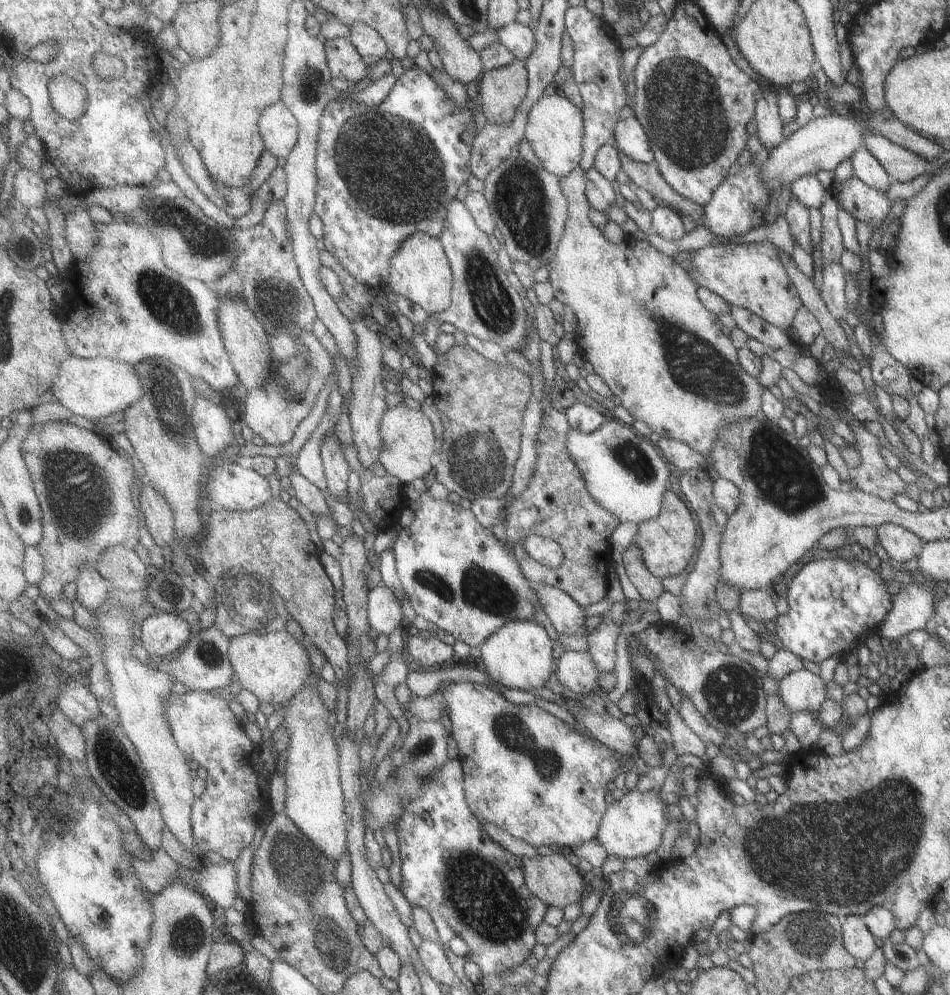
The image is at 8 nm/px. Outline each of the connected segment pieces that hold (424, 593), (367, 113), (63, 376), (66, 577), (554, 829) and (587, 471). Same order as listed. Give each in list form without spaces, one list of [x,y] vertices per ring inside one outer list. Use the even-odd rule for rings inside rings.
[[[426,492],[418,497],[420,507],[415,512],[416,517],[408,528],[401,530],[392,547],[397,574],[416,615],[470,647],[481,646],[505,622],[515,618],[534,620],[535,606],[539,600],[533,585],[522,576],[513,553],[481,526],[471,509],[451,500],[435,500]]]
[[[413,65],[409,70],[405,70],[404,73],[399,76],[398,78],[398,84],[391,90],[391,94],[381,102],[378,106],[366,106],[365,104],[361,104],[359,102],[356,102],[353,99],[337,99],[336,101],[333,101],[329,104],[328,109],[325,110],[324,117],[321,118],[321,131],[320,131],[320,138],[317,138],[317,155],[316,155],[316,174],[317,174],[317,186],[319,189],[316,191],[316,214],[320,217],[323,223],[323,234],[322,239],[324,241],[325,250],[328,251],[330,254],[333,254],[343,266],[345,266],[345,269],[359,282],[360,284],[365,284],[367,287],[372,287],[373,289],[381,289],[388,285],[389,281],[389,274],[390,270],[392,269],[392,261],[393,256],[399,252],[401,249],[401,246],[404,245],[405,240],[407,238],[412,237],[413,234],[416,234],[417,232],[423,232],[426,234],[429,234],[433,237],[440,237],[441,232],[445,229],[445,218],[448,218],[449,213],[449,204],[453,202],[453,198],[457,196],[457,192],[459,192],[459,188],[463,186],[463,184],[467,184],[469,182],[469,178],[471,176],[474,176],[472,174],[472,149],[473,149],[473,143],[465,143],[463,140],[461,140],[461,136],[463,136],[463,132],[465,130],[469,130],[470,126],[473,126],[473,114],[471,110],[464,109],[464,108],[457,108],[455,106],[455,102],[445,94],[445,90],[423,70],[423,68],[419,68],[418,66]]]
[[[70,357],[60,367],[60,374],[49,391],[53,401],[69,408],[73,414],[93,421],[124,412],[129,406],[141,401],[145,395],[144,383],[141,382],[135,365],[105,357]]]
[[[69,422],[36,423],[23,442],[22,450],[44,515],[44,540],[36,546],[41,556],[45,558],[45,574],[43,574],[43,580],[38,584],[40,596],[57,615],[74,619],[73,604],[64,597],[63,588],[71,582],[76,583],[85,565],[97,569],[97,562],[101,554],[104,554],[109,546],[118,544],[133,551],[140,546],[141,514],[139,514],[139,503],[133,502],[131,488],[134,482],[143,485],[147,480],[135,480],[133,466],[127,461],[129,456],[111,450],[106,436]]]
[[[443,682],[447,713],[452,724],[451,733],[457,742],[458,757],[464,767],[464,790],[469,807],[479,820],[491,822],[497,828],[530,846],[572,848],[595,837],[597,824],[605,812],[609,794],[607,783],[621,770],[614,752],[579,734],[551,716],[539,706],[509,704],[497,692],[473,682]]]
[[[613,419],[593,432],[581,434],[570,430],[565,436],[569,459],[579,470],[589,497],[601,508],[609,510],[619,523],[641,522],[659,513],[663,492],[668,488],[669,470],[659,452],[639,435],[631,425]]]

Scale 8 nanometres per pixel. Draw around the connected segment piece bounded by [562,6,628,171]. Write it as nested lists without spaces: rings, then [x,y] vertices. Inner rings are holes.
[[[583,6],[568,7],[562,17],[564,31],[569,34],[573,45],[572,78],[583,99],[581,120],[583,138],[578,168],[585,171],[592,168],[595,152],[612,138],[612,127],[619,119],[620,110],[626,106],[625,93],[628,88],[619,76],[619,50],[611,38],[611,28],[599,17],[594,16]]]

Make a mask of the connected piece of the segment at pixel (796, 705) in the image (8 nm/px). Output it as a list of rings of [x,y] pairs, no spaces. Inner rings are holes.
[[[804,668],[783,676],[776,692],[790,712],[817,711],[827,698],[825,682]]]

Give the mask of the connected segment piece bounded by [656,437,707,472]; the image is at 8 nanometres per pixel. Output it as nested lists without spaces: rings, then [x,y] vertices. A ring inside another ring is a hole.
[[[661,437],[656,443],[659,452],[661,452],[661,456],[675,466],[678,472],[685,470],[703,470],[707,467],[707,462],[704,457],[683,442]]]

